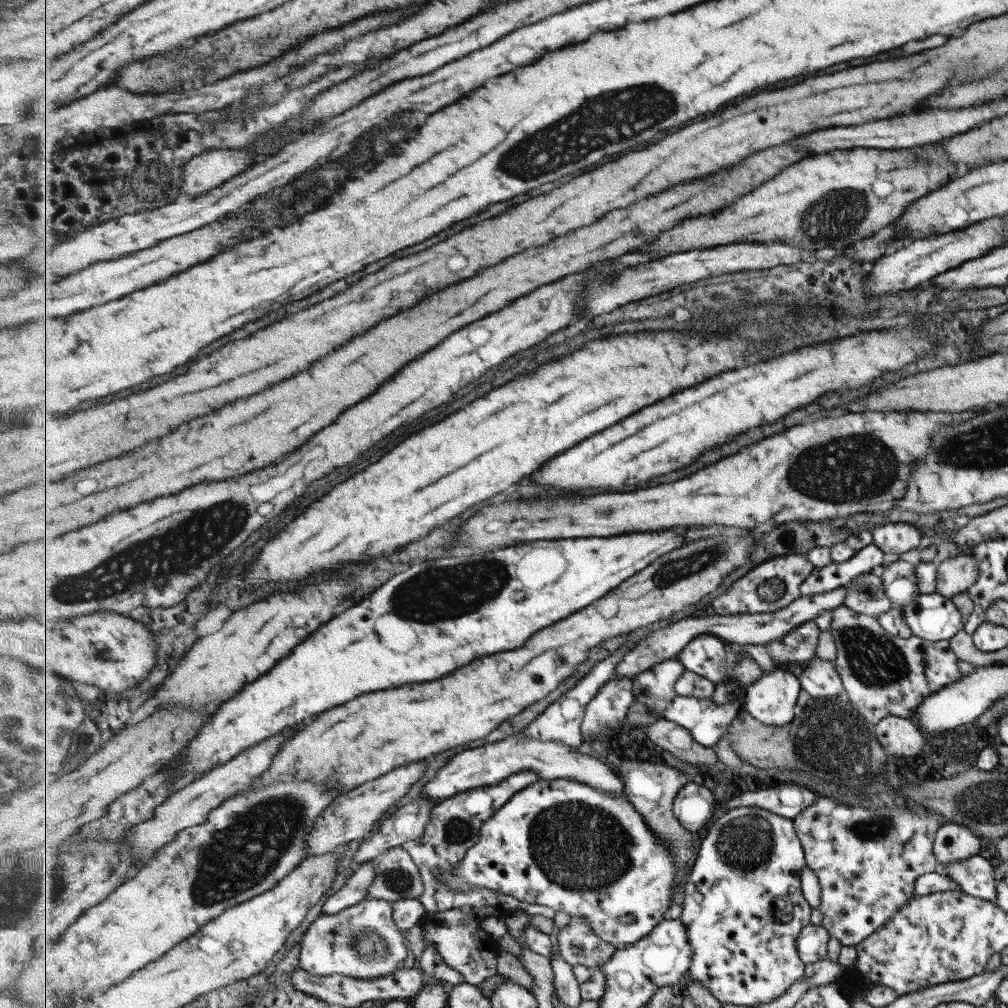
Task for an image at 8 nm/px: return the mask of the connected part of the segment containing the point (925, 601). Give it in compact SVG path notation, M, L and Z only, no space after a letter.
M935 592L919 594L913 601L899 606L912 635L927 641L949 641L962 630L961 613L950 597Z

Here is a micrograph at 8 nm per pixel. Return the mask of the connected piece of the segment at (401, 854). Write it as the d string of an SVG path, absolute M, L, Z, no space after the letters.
M401 846L388 850L377 859L377 875L368 896L395 903L420 897L424 890L419 867Z

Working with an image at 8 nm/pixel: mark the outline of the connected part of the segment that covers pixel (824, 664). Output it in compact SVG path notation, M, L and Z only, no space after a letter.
M818 657L811 659L803 668L801 681L803 690L810 696L810 701L832 700L843 692L842 680L835 671L834 663Z

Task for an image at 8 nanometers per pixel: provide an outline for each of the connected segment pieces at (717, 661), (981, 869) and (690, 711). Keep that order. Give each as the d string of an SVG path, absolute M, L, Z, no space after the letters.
M713 633L692 639L681 650L678 658L681 663L685 663L687 670L699 673L715 683L723 683L729 679L725 672L725 640Z
M980 855L945 863L938 867L942 874L953 880L961 892L975 898L995 902L995 879L989 860Z
M741 694L735 698L735 702L723 706L710 698L677 695L669 701L665 719L686 728L699 744L714 748L731 722L743 712L748 711L747 702Z

